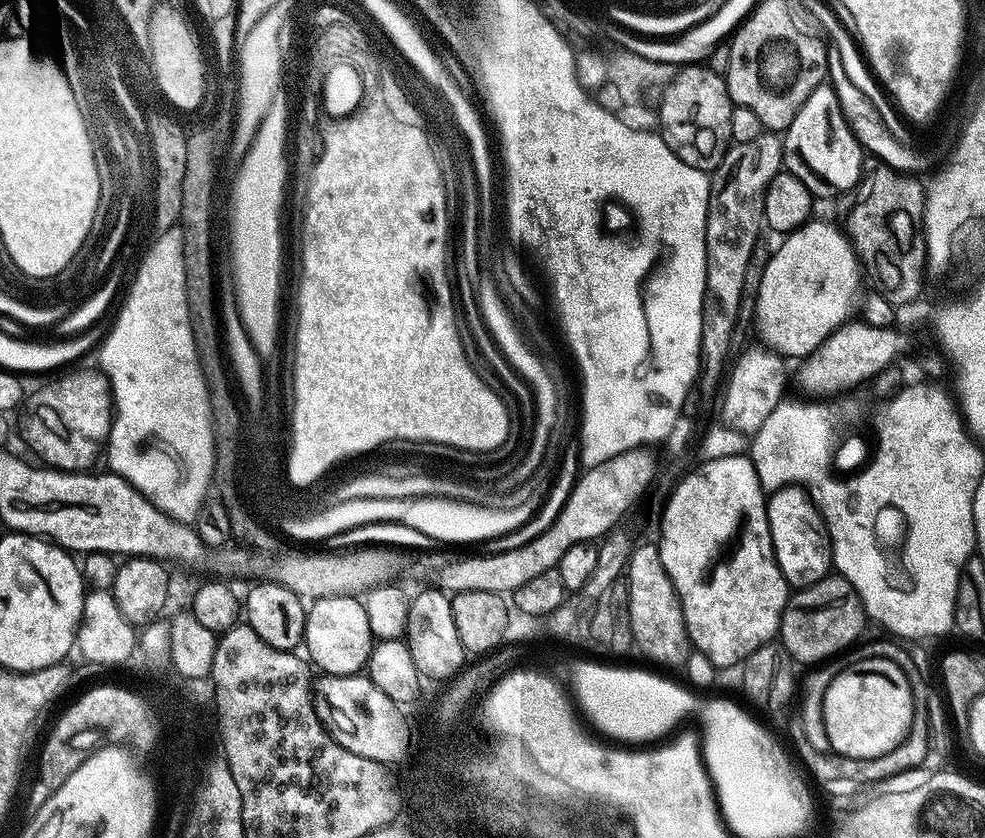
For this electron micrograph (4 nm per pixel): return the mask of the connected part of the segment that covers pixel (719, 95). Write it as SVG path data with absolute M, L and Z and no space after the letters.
M684 66L663 89L662 94L664 97L660 100L660 106L658 105L659 127L662 129L664 141L672 147L672 153L678 158L682 158L682 162L686 162L698 170L709 174L715 173L732 144L730 114L734 105L728 93L727 79L711 66Z

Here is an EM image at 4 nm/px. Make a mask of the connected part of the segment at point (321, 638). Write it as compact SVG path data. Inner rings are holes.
M331 596L321 600L311 601L310 607L306 612L304 621L303 647L308 647L307 659L317 664L321 673L330 676L355 676L367 665L374 637L370 630L370 622L366 618L366 610L363 603L355 596Z

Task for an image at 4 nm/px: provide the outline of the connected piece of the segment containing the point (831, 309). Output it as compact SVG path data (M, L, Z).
M809 219L807 224L794 229L783 237L780 249L767 257L761 278L760 292L756 296L755 319L760 322L760 332L769 347L781 356L807 358L831 338L844 324L853 319L852 307L860 296L862 260L843 227L835 228L828 220Z

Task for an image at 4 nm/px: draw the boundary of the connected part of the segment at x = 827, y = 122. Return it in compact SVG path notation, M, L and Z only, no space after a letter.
M827 83L819 84L806 98L802 110L790 122L783 133L783 167L798 182L805 184L813 197L836 196L839 192L848 192L860 180L860 171L864 168L866 153L856 140L856 135L846 122L836 97L836 91Z

